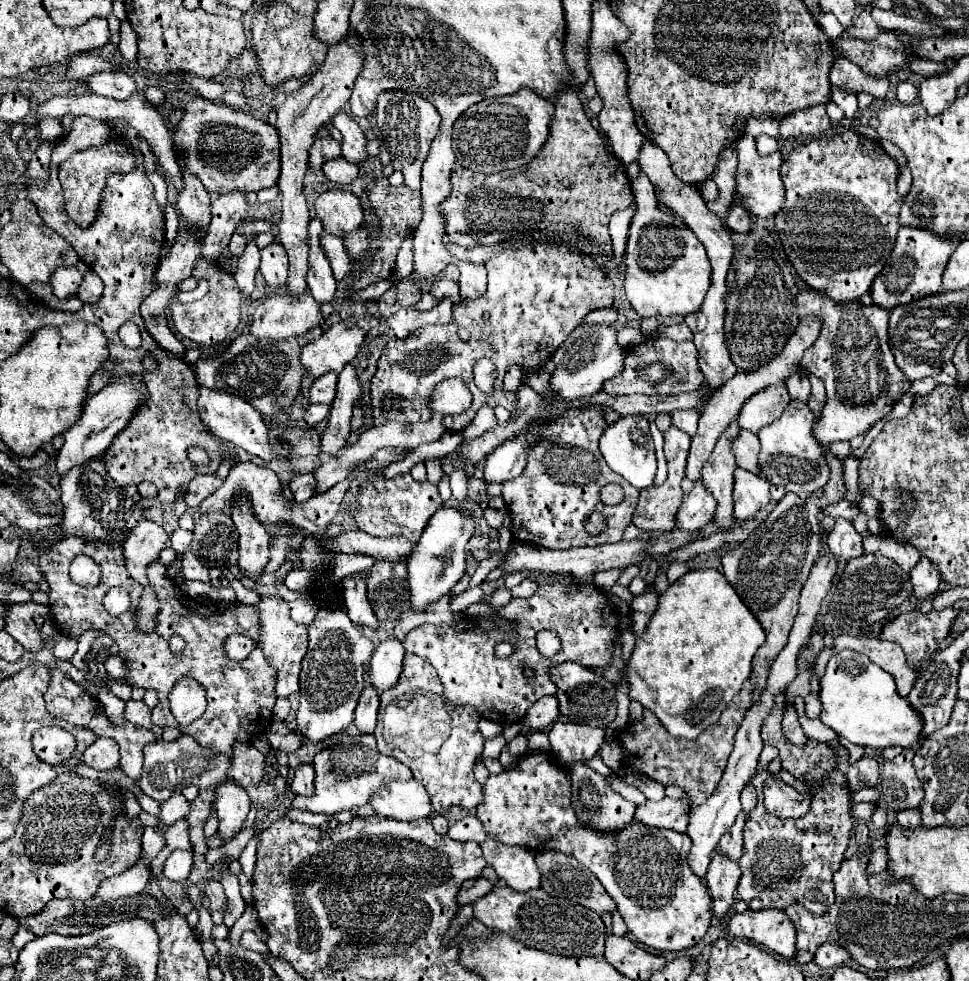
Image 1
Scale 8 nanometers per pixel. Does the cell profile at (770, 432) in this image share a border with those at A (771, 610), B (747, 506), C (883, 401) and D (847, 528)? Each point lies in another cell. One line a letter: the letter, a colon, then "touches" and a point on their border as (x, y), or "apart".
A: touches (818, 488)
B: touches (766, 479)
C: touches (815, 436)
D: apart

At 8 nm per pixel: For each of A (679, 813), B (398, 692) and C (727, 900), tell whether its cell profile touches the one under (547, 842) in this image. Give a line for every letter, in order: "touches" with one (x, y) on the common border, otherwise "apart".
A: touches (658, 827)
B: touches (482, 798)
C: touches (709, 896)

